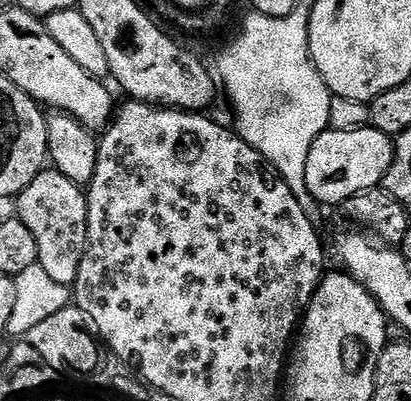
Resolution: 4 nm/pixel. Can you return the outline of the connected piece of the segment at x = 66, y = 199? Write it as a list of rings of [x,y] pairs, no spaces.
[[[43,170],[28,182],[28,186],[16,198],[16,218],[28,226],[32,238],[36,238],[38,264],[53,281],[73,286],[76,274],[80,274],[80,262],[86,253],[88,234],[88,206],[86,192],[64,174],[55,170]]]

